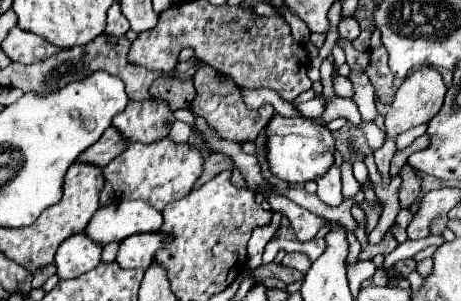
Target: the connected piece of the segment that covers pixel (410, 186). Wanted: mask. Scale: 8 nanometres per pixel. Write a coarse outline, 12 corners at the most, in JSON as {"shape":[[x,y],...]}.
{"shape":[[412,167],[400,171],[400,205],[410,207],[420,191],[420,179]]}

